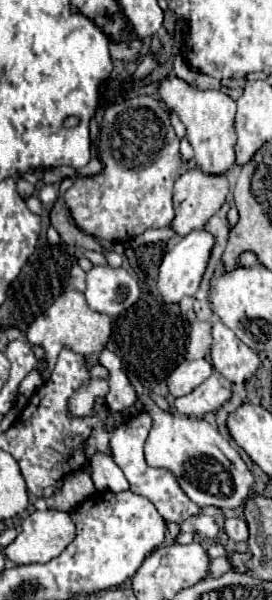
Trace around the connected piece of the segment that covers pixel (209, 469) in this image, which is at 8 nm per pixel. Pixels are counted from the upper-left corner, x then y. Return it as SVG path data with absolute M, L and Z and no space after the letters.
M131 377L131 381L137 387L137 397L143 401L145 411L153 417L153 429L151 429L147 441L145 441L145 459L147 459L147 463L151 467L165 467L165 469L173 471L173 475L179 479L179 485L185 491L185 495L193 503L197 503L199 507L207 507L207 505L213 505L217 509L237 509L237 507L241 507L249 499L253 489L255 489L255 477L247 469L247 465L243 463L239 451L215 427L211 427L207 421L203 421L203 419L189 419L189 417L179 415L179 413L165 413L165 411L161 411L159 407L155 407L151 403L149 391L135 377Z

